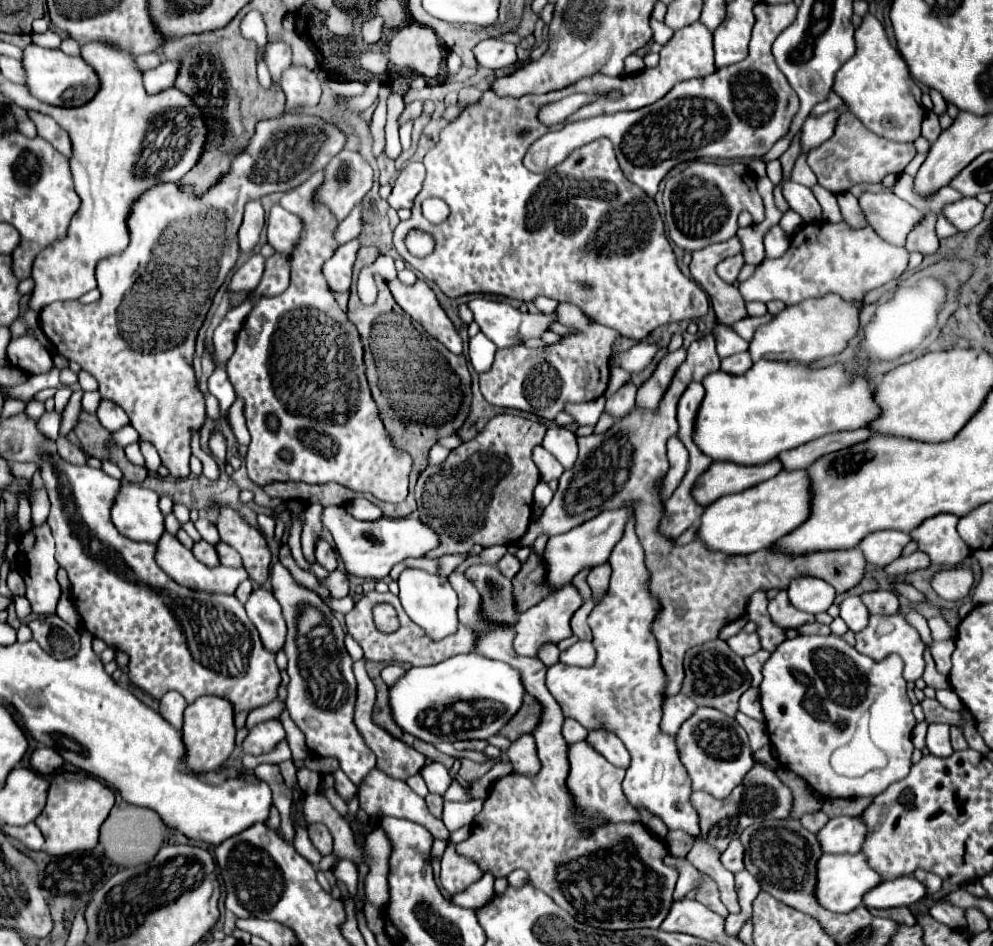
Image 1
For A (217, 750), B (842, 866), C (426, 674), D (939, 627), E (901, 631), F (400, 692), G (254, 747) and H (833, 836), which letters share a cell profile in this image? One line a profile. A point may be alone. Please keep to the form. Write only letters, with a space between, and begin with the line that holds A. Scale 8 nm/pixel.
A
B
C F
D
E
G
H

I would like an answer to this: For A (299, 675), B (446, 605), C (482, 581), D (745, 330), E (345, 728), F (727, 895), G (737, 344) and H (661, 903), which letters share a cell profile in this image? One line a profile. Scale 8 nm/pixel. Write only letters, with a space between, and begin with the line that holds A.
A E
B
C
D
F
G
H

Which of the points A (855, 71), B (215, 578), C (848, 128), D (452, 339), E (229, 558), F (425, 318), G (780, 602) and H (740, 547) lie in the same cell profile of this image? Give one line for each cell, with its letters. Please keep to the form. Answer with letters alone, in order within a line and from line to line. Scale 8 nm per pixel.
A
B
C
D F
E
G
H

